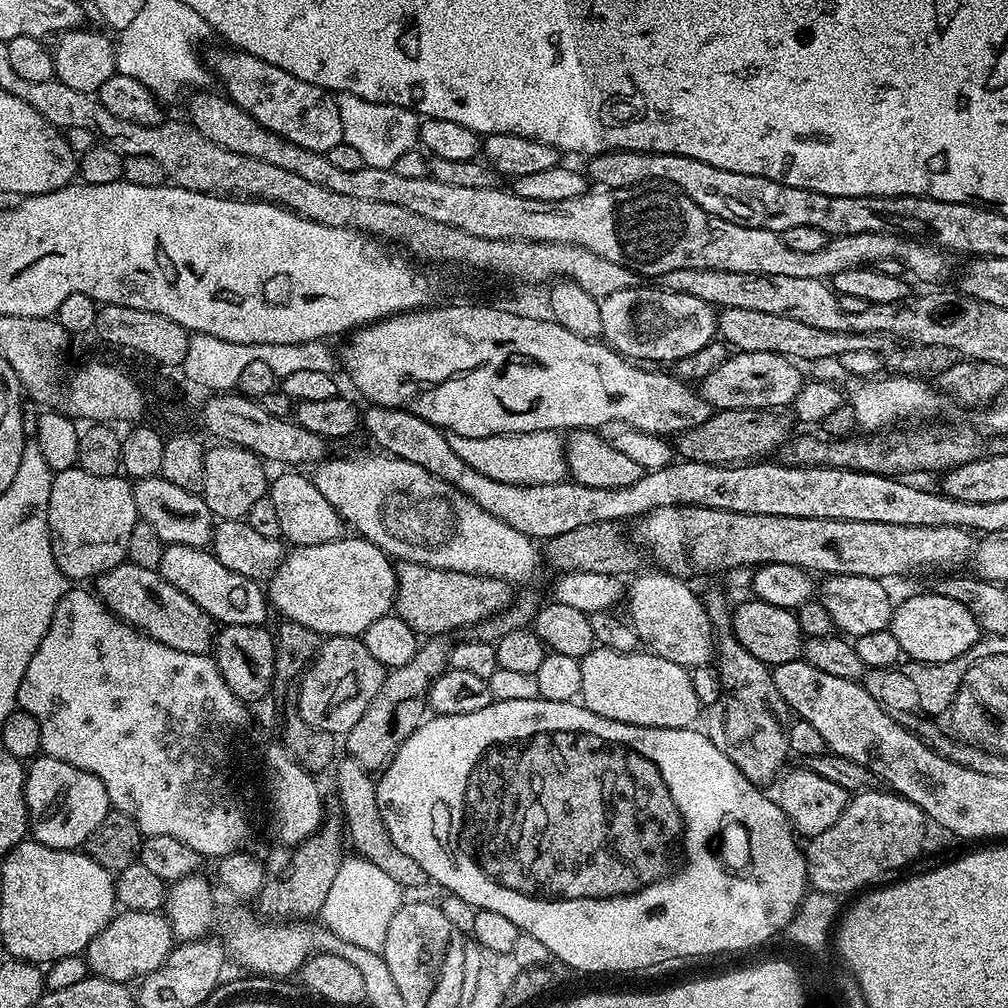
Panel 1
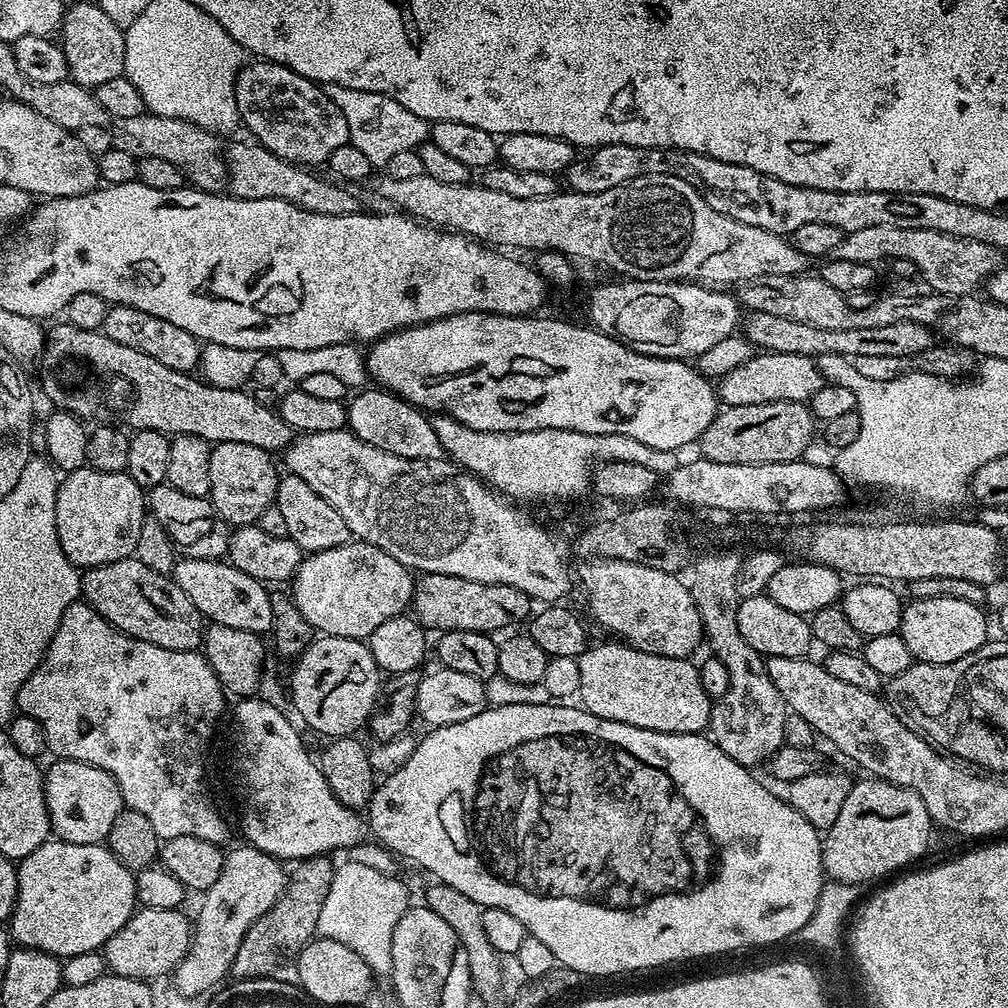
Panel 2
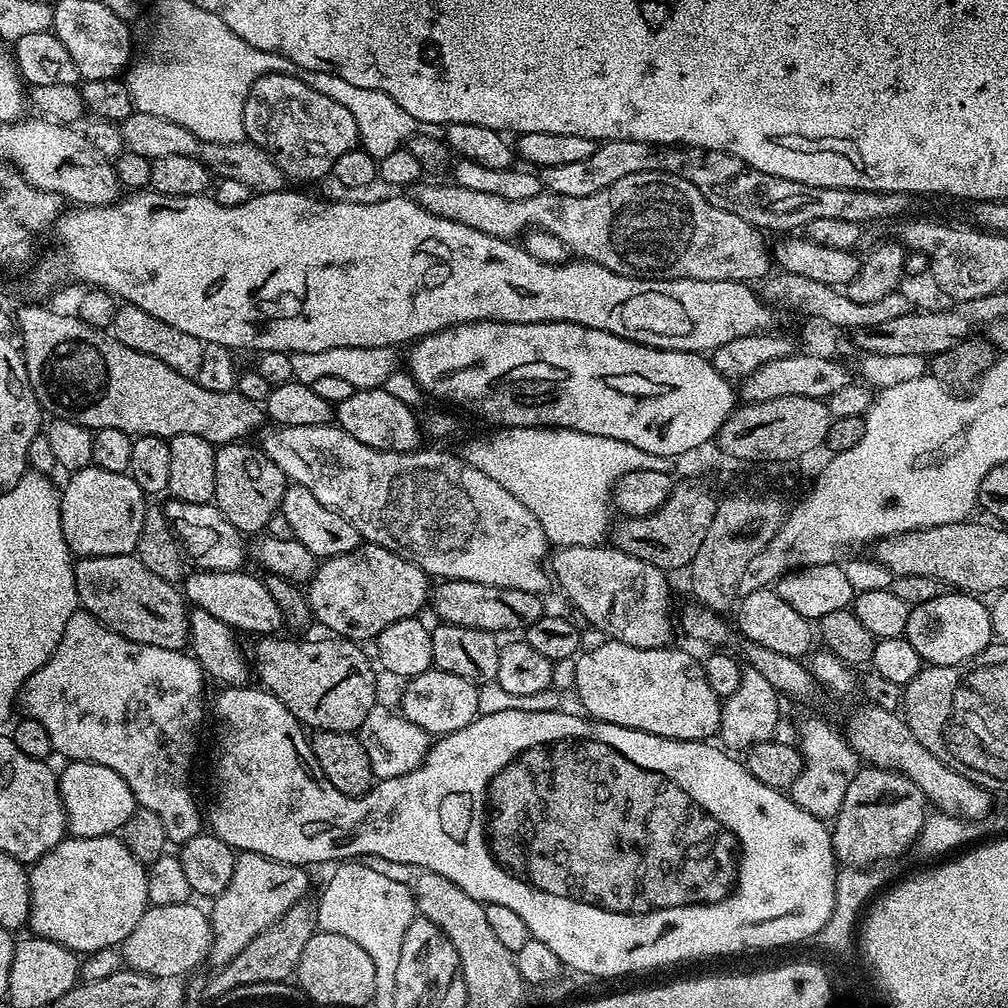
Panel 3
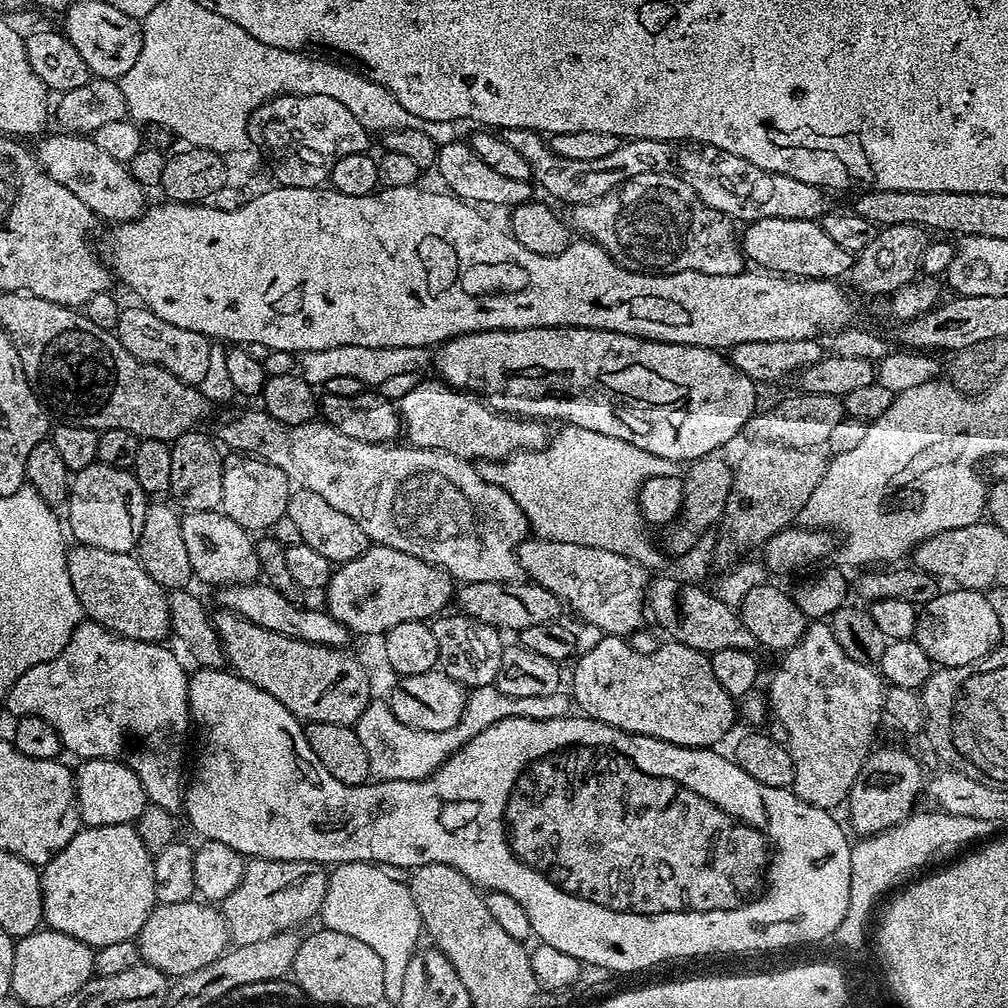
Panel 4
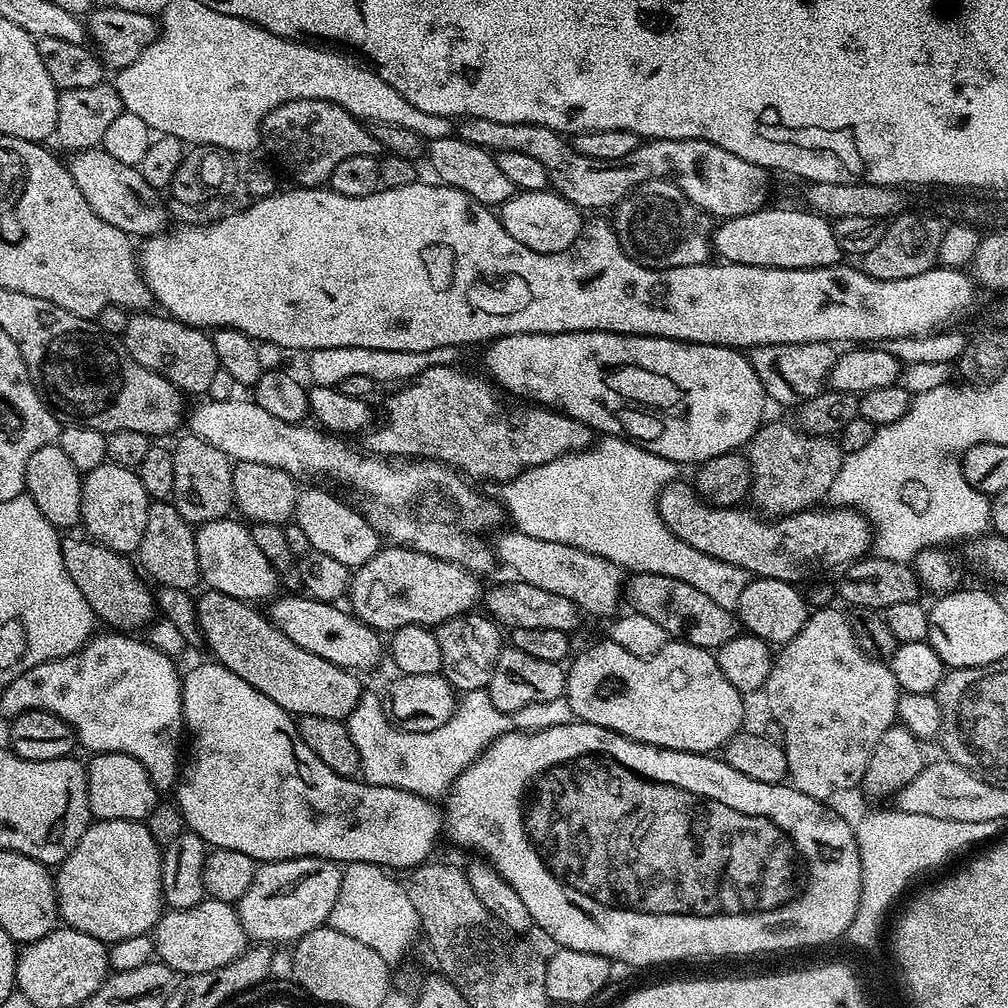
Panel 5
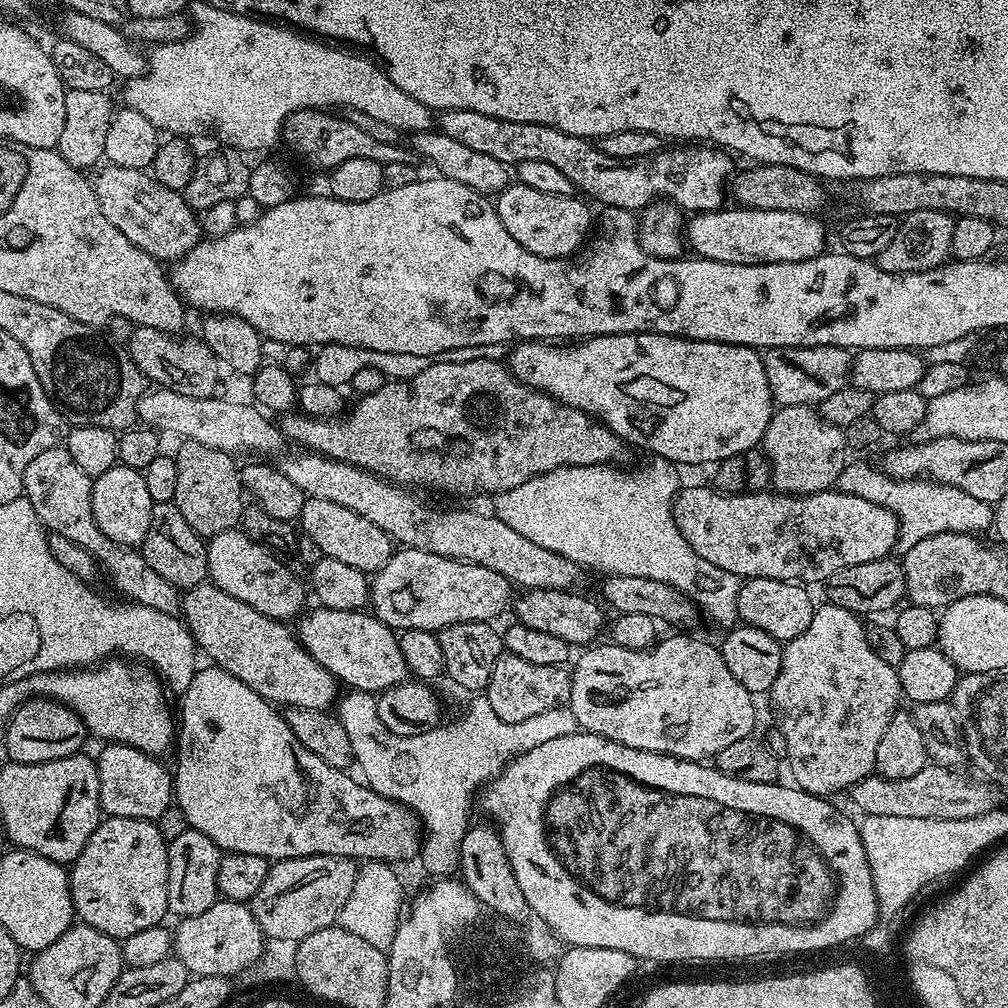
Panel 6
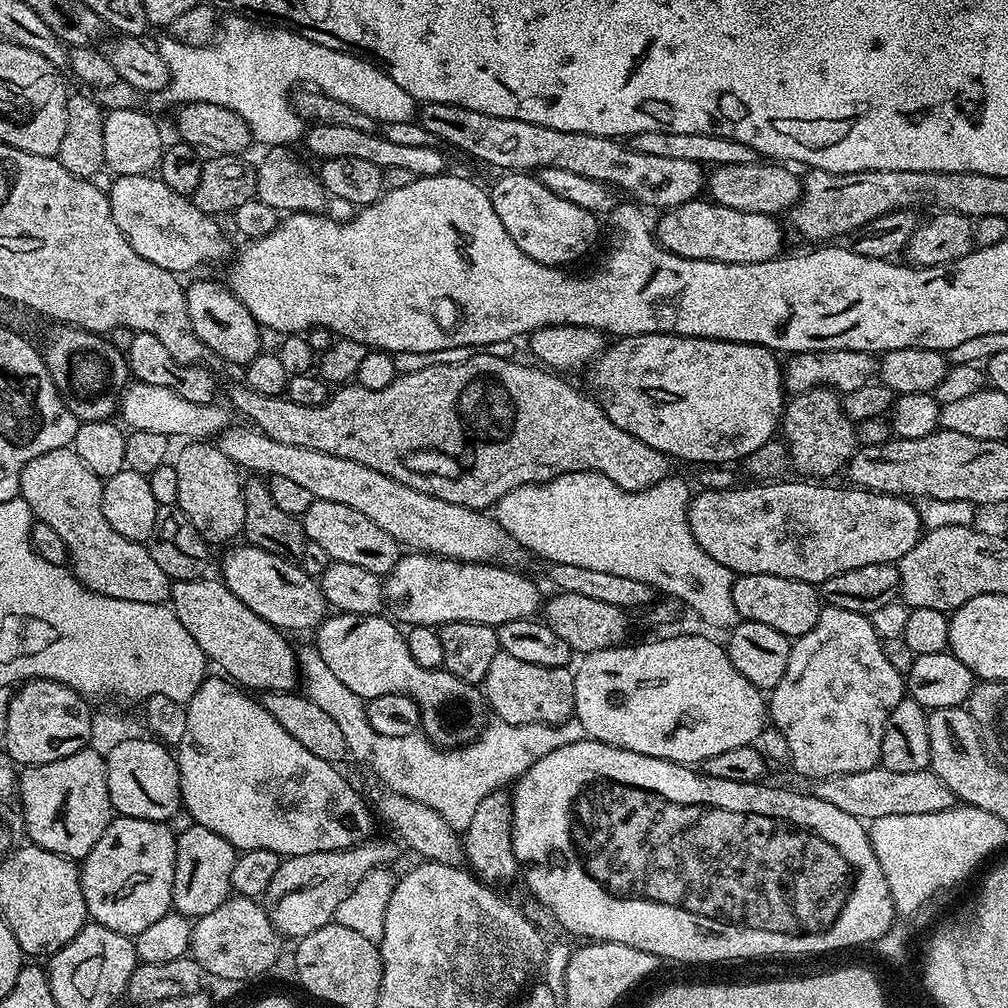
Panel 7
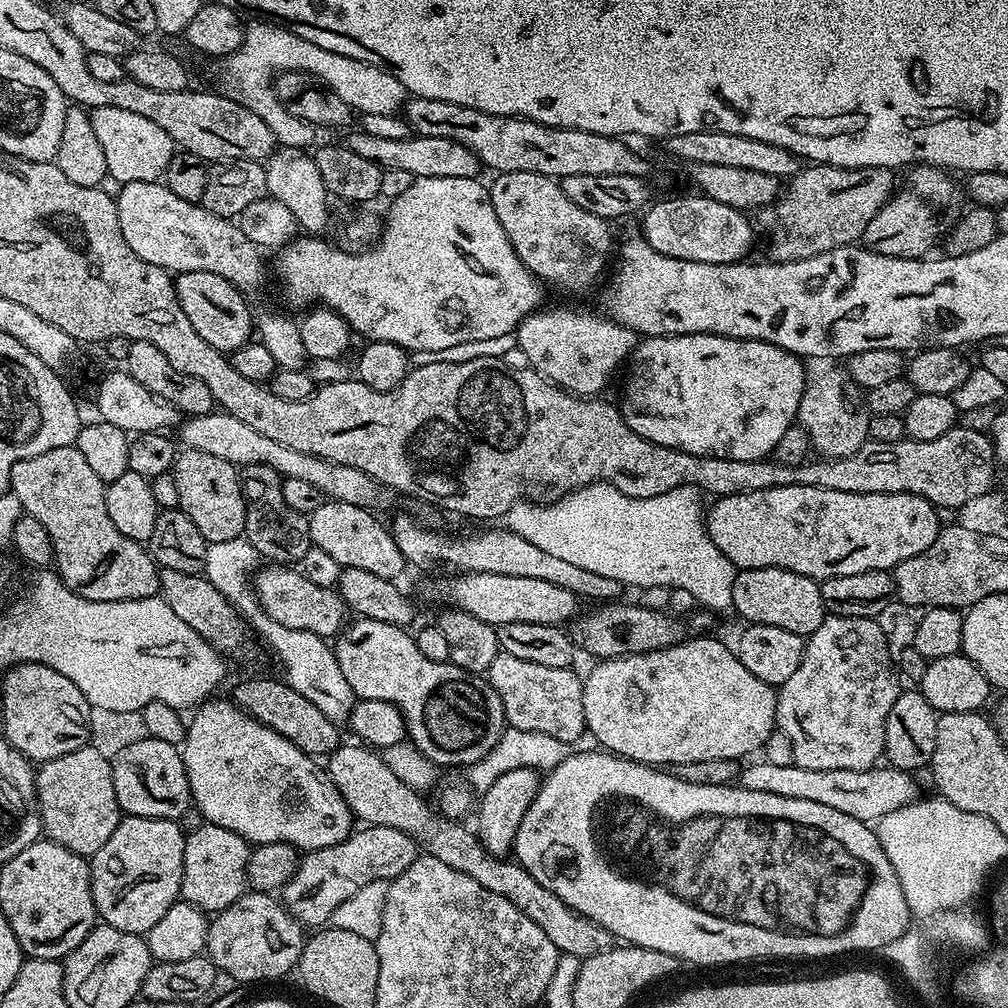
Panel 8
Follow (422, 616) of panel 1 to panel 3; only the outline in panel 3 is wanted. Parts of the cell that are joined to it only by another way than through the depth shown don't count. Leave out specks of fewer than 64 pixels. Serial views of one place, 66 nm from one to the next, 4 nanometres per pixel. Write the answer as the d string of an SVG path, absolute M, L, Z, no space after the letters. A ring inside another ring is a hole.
M440 580L437 585L437 588L435 585L430 592L430 608L433 608L440 615L439 619L446 624L470 626L474 630L486 630L493 634L516 634L546 615L546 608L540 601L543 599L534 592L486 586L482 582L465 580Z

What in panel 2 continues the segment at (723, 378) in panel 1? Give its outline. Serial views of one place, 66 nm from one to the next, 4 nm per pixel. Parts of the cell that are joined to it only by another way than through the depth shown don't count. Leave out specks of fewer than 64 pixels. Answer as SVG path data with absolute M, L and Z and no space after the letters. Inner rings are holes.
M760 352L753 354L742 366L730 370L730 374L721 376L718 381L718 400L724 406L758 406L762 402L798 402L811 401L818 390L826 383L820 373L820 365L813 357L802 354L778 354Z

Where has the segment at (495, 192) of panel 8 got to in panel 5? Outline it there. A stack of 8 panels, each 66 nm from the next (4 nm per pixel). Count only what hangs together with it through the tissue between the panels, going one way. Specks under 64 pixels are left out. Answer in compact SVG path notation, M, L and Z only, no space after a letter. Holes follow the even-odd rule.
M556 190L543 192L517 191L505 204L499 205L498 215L506 234L514 238L514 242L522 242L535 252L564 252L584 231L586 223L581 209L572 203L567 195Z

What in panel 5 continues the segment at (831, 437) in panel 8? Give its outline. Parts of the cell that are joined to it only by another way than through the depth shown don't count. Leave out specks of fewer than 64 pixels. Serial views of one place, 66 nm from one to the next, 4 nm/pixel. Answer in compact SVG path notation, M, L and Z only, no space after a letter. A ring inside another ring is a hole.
M771 420L761 424L746 445L752 471L751 503L756 503L755 507L768 518L807 512L827 497L830 482L838 478L842 459L840 445L826 436L811 436L795 423Z

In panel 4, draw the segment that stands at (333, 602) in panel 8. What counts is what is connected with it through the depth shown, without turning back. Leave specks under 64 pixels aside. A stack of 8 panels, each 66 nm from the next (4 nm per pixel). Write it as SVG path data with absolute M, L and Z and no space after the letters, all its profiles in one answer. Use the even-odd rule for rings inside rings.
M223 511L189 512L180 521L186 538L186 554L190 554L193 577L208 584L251 584L260 576L260 559L253 537Z

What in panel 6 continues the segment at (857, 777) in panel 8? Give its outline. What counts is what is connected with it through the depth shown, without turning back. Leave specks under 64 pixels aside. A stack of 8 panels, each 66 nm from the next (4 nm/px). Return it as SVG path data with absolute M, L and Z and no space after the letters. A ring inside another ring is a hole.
M929 762L918 774L910 774L910 778L891 780L879 774L870 775L852 785L850 795L864 816L978 818L978 814L997 811L998 804L997 789L991 783L976 780L963 776L956 768L943 768L941 764Z

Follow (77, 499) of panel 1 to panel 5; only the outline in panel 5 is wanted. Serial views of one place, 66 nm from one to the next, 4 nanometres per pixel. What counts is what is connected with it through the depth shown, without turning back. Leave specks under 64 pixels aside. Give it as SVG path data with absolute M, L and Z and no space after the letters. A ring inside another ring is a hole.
M105 462L94 470L83 473L82 479L84 485L80 495L80 524L89 532L87 535L96 543L118 553L135 553L142 542L142 530L146 530L146 514L150 503L150 497L146 494L139 475L133 469Z

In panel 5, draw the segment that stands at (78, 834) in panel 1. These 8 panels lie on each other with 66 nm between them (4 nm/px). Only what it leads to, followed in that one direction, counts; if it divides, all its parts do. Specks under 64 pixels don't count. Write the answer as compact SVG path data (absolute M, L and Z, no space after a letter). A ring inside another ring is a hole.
M97 752L91 757L92 761L87 761L88 769L88 797L90 798L90 810L96 820L139 820L147 821L148 816L156 808L158 803L158 790L154 786L154 782L150 778L150 774L146 774L146 766L142 766L142 762L138 762L138 758L130 758L130 754L122 754L121 752Z

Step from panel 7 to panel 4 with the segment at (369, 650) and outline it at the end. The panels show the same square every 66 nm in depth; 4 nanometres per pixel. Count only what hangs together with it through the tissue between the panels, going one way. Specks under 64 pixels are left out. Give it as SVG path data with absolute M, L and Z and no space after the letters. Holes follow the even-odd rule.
M253 582L251 584L225 584L219 589L216 600L219 607L226 612L237 612L243 620L254 622L254 626L262 626L274 634L289 636L295 640L305 640L311 644L321 644L327 648L344 648L350 633L342 622L334 619L327 610L320 612L316 608L304 608L300 604L290 602L278 590L269 584Z

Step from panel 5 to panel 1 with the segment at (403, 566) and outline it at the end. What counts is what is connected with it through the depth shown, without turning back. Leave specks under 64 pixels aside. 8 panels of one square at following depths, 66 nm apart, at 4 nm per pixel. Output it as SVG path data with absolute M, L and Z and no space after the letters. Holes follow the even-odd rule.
M348 534L339 540L335 540L334 542L322 542L318 546L293 547L291 551L285 555L284 559L280 561L280 565L276 567L276 573L267 581L266 595L269 605L271 605L275 611L277 608L277 610L281 612L279 615L283 617L283 619L298 622L302 626L314 630L322 638L329 636L354 636L360 638L363 637L366 626L370 626L370 622L378 622L378 618L389 615L389 613L393 611L396 603L396 568L394 567L393 561L381 548L374 546L369 540L365 540L364 537L359 534Z

